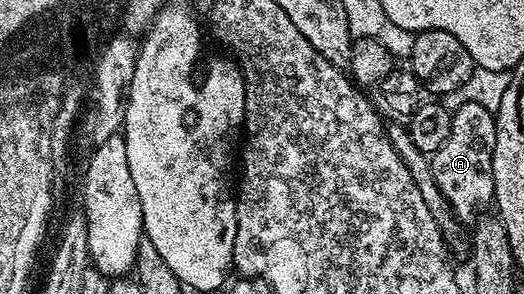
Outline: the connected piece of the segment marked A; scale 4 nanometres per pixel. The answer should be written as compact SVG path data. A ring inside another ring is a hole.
M464 103L451 112L450 118L452 131L448 131L444 147L430 157L430 170L455 217L459 222L470 223L479 216L478 208L489 206L494 199L492 151L496 147L496 123L494 114L480 103Z

